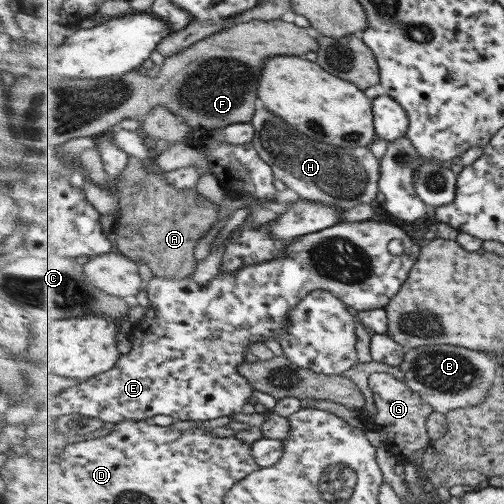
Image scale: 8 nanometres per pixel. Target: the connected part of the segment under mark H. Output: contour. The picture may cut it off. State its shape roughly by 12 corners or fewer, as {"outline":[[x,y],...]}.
{"outline":[[267,108],[252,143],[301,199],[376,207],[369,147],[303,136]]}

